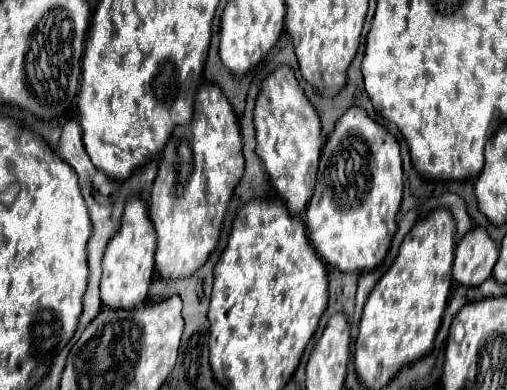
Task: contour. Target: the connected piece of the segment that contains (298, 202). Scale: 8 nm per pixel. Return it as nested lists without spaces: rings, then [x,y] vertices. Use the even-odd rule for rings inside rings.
[[[280,65],[262,81],[254,109],[254,125],[258,143],[256,153],[262,159],[274,189],[286,201],[292,213],[300,213],[312,197],[324,141],[318,111],[306,97],[304,89],[298,85],[292,67]]]

